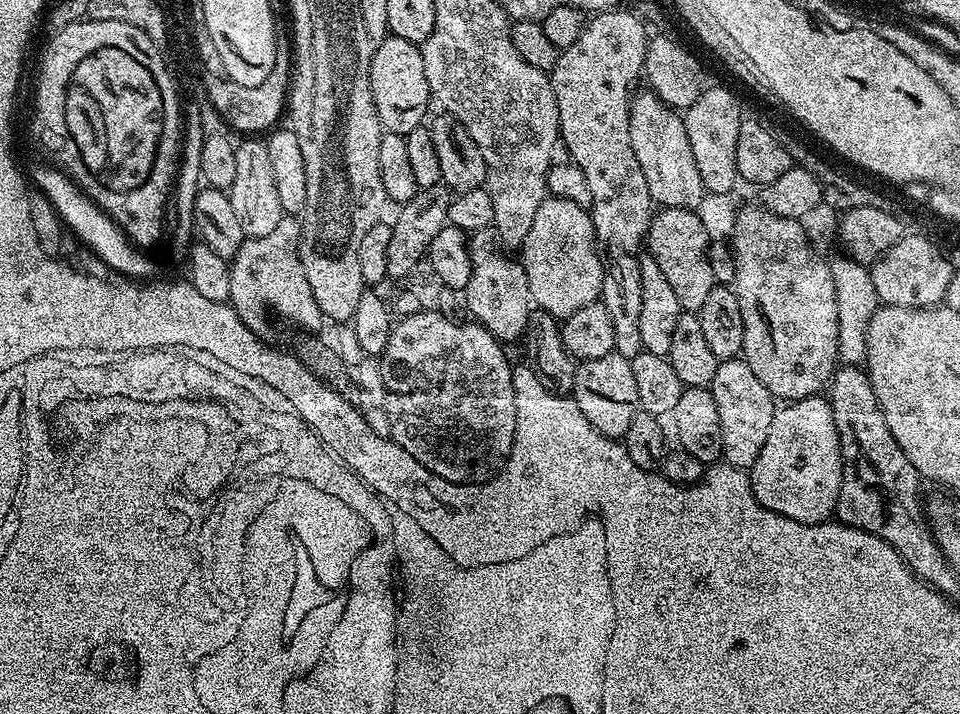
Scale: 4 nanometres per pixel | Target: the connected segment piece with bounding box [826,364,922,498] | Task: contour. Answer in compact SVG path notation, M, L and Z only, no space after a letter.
M844 364L833 372L826 388L826 399L834 414L834 426L838 430L840 457L844 465L842 470L850 470L850 494L866 494L866 496L912 496L921 494L922 477L914 470L910 458L902 454L902 446L894 442L894 434L890 434L890 426L886 426L886 414L882 414L882 406L878 406L878 398L874 398L874 386L870 386L870 378L863 367Z

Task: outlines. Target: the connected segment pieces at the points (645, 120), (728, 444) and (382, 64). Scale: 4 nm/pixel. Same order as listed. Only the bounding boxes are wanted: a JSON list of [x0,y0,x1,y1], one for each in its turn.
[[630,90,706,209],[710,360,778,469],[370,34,432,138]]

